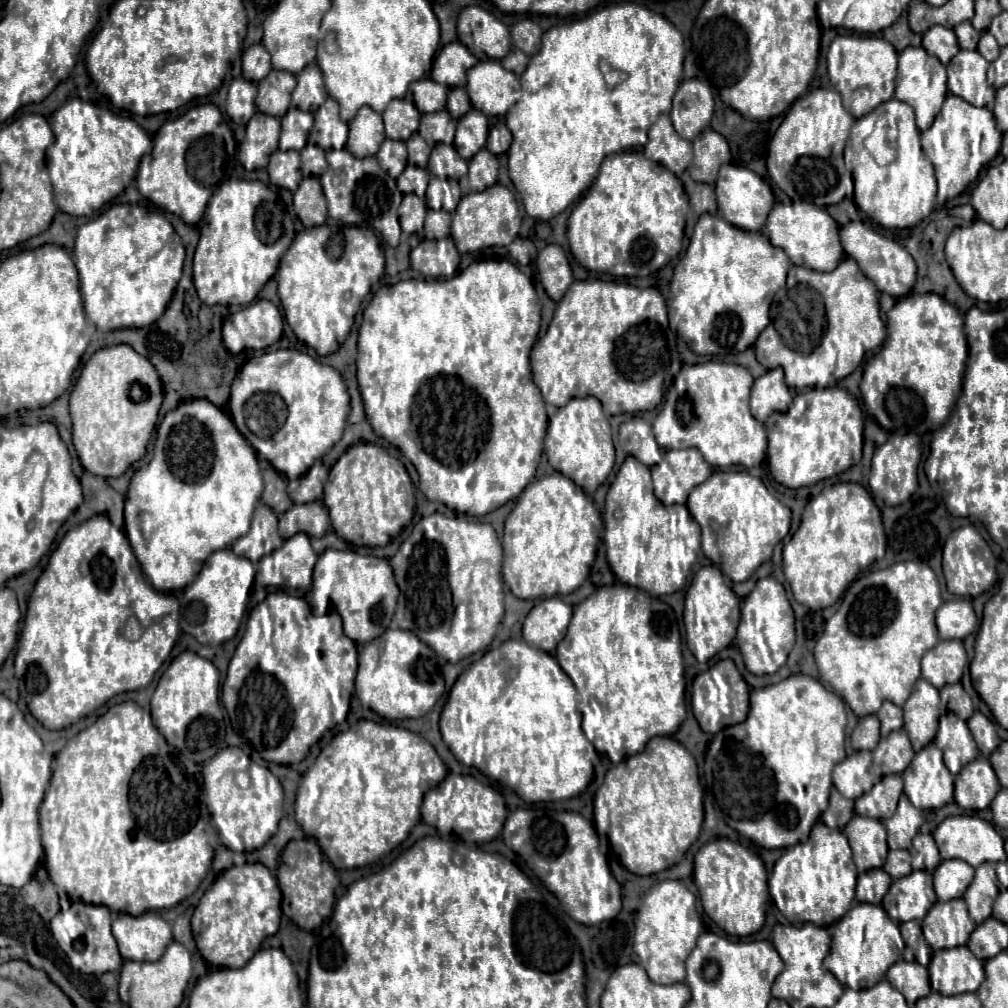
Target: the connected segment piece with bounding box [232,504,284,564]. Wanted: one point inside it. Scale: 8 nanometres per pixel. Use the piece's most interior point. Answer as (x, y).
(263, 537)

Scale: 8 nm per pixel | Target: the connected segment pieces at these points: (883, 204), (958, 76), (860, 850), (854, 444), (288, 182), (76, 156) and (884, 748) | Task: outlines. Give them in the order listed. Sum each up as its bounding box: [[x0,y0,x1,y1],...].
[[838,98,936,228],[948,50,996,106],[844,814,888,872],[766,388,863,488],[268,150,302,192],[46,98,152,216],[872,730,914,774]]

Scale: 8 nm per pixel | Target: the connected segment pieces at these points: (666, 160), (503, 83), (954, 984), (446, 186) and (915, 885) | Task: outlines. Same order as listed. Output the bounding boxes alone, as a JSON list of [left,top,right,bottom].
[[644,114,692,176],[466,60,520,116],[928,946,984,994],[426,178,461,212],[882,870,936,922]]

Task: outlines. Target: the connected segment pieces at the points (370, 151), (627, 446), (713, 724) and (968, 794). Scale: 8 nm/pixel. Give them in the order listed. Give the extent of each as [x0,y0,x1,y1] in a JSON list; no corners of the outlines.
[[346,106,384,158],[620,418,662,466],[692,659,748,734],[954,758,1000,810]]

